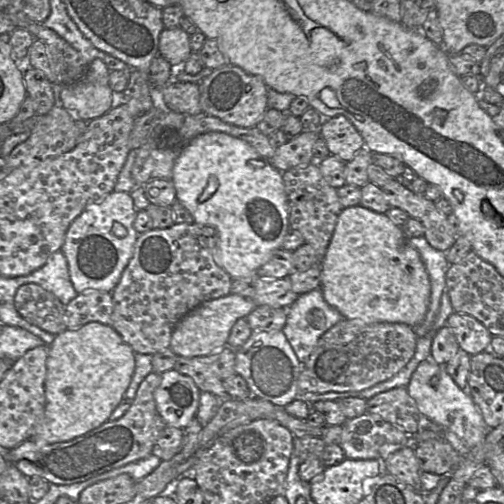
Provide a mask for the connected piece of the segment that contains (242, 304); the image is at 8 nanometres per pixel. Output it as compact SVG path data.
M228 294L209 300L187 313L175 326L170 349L177 355L186 358L208 356L227 346L227 340L235 322L246 318L255 308L252 299L235 294Z

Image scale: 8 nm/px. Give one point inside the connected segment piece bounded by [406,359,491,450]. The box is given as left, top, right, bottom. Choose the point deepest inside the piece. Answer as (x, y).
(438, 398)

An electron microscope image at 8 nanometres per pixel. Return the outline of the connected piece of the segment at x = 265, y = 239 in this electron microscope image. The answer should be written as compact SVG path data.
M207 132L198 135L188 143L176 159L173 166L171 181L175 187L176 201L179 201L189 211L194 222L200 225L212 226L217 230L217 246L214 246L214 259L215 262L223 270L225 270L232 279L256 275L257 270L270 259L273 252L281 249L284 237L289 231L288 201L282 172L277 170L270 163L270 160L261 156L247 142L222 132Z

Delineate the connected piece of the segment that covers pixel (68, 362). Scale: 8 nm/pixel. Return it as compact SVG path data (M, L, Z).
M90 322L55 336L46 361L44 415L32 439L47 444L71 441L109 420L135 371L135 352L112 327Z

